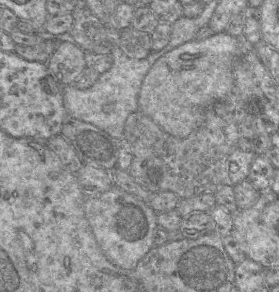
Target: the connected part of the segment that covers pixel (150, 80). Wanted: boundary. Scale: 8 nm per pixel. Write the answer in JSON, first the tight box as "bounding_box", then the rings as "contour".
{"bounding_box":[138,31,252,138],"contour":[[[225,31],[174,48],[160,57],[146,74],[139,91],[138,111],[166,133],[177,138],[188,137],[201,126],[206,110],[230,93],[234,64],[241,54],[252,49],[242,38]]]}

